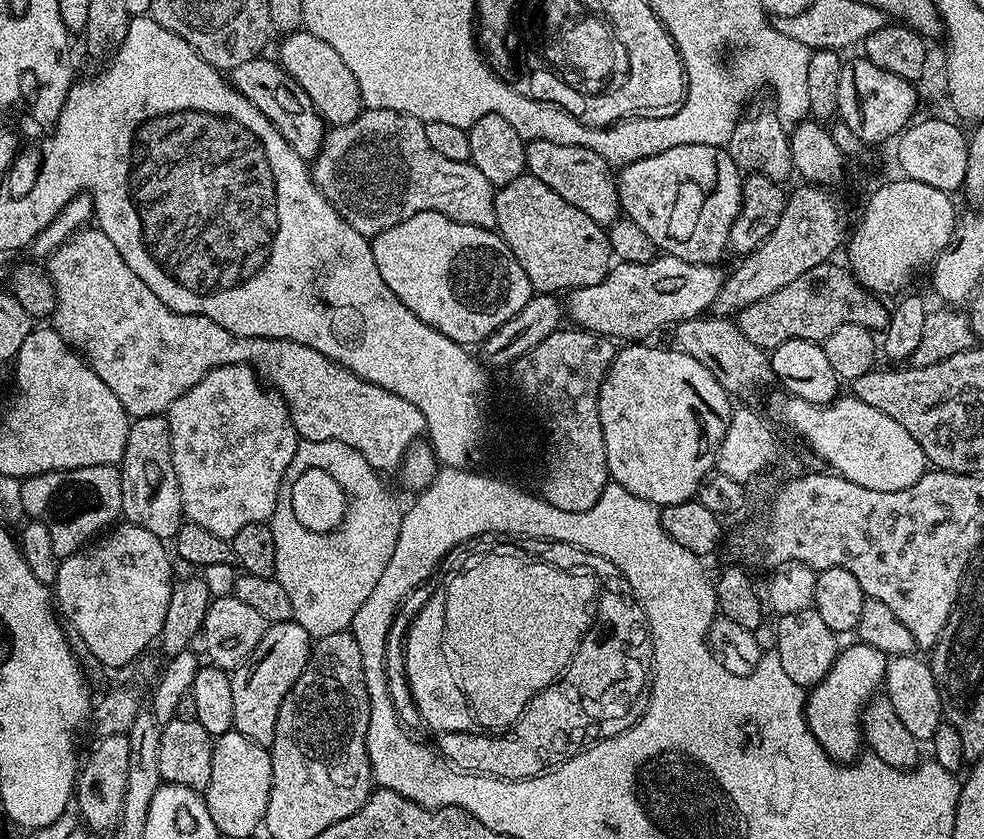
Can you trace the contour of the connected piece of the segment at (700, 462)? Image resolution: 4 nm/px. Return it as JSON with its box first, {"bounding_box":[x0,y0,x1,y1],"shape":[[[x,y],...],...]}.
{"bounding_box":[598,342,734,506],"shape":[[[632,342],[621,347],[617,351],[616,357],[612,359],[612,365],[609,366],[608,372],[604,375],[604,381],[600,387],[600,397],[598,398],[598,414],[606,442],[606,462],[608,463],[609,477],[626,490],[630,490],[630,494],[638,494],[638,498],[648,500],[657,506],[677,504],[693,499],[700,489],[702,478],[706,478],[706,474],[715,469],[718,446],[722,446],[722,438],[726,434],[726,426],[730,422],[734,407],[733,401],[728,400],[731,400],[730,393],[721,386],[718,378],[714,378],[714,374],[710,370],[706,370],[706,366],[702,366],[702,362],[698,362],[698,358],[690,358],[690,354],[681,352],[672,346],[669,348],[651,348],[648,342]]]}

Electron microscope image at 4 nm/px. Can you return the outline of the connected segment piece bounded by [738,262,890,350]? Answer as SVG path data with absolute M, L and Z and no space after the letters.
M836 263L814 266L814 270L806 270L802 278L794 278L790 286L782 286L782 290L774 290L774 294L758 298L758 302L743 308L738 314L742 334L746 334L754 346L771 350L794 338L822 342L834 334L838 326L847 324L873 330L887 328L889 305L884 305L877 293L861 286L843 263Z

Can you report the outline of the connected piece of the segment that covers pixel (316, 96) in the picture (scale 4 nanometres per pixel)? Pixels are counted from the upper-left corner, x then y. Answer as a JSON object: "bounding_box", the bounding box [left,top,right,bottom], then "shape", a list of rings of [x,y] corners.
{"bounding_box":[278,30,364,126],"shape":[[[306,30],[289,32],[281,40],[284,41],[280,44],[278,55],[280,67],[287,76],[294,78],[298,86],[302,86],[302,90],[306,90],[325,125],[339,126],[354,122],[354,118],[360,116],[364,103],[358,82],[354,82],[354,74],[350,74],[350,69],[346,67],[346,62],[342,62],[339,54],[327,42],[322,42],[322,38]]]}

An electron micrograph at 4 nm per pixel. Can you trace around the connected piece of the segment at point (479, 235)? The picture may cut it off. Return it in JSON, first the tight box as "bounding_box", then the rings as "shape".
{"bounding_box":[370,212,534,346],"shape":[[[419,212],[414,214],[414,218],[406,218],[402,222],[398,222],[398,226],[390,226],[390,230],[371,237],[370,243],[374,254],[374,266],[378,266],[378,274],[382,274],[382,282],[386,282],[386,286],[390,286],[390,290],[394,290],[394,294],[398,294],[402,303],[414,315],[422,318],[422,322],[426,322],[426,326],[438,330],[438,334],[446,334],[446,338],[465,346],[479,345],[490,334],[494,334],[494,330],[498,330],[498,326],[502,326],[502,322],[510,322],[510,318],[514,318],[514,314],[518,314],[518,310],[522,310],[522,306],[526,306],[526,302],[531,300],[534,295],[530,278],[526,278],[526,270],[522,270],[522,266],[518,266],[518,258],[514,258],[514,254],[506,246],[503,238],[490,228],[479,228],[462,222],[454,222],[437,212]]]}

